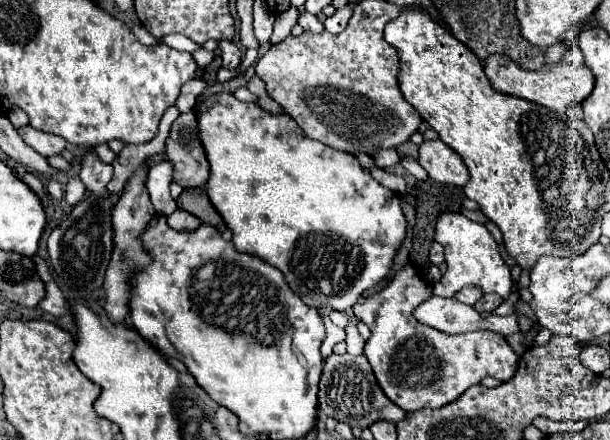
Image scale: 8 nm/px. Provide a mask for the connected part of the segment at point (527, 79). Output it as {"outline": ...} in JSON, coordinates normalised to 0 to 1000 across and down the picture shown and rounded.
{"outline":[[[803,123],[793,136],[793,164],[803,177],[810,205],[869,227],[875,236],[885,236],[885,241],[895,241],[902,250],[911,250],[911,255],[921,255],[931,264],[944,264],[944,268],[951,268],[951,245],[954,245],[957,223],[967,214],[967,205],[974,205],[974,173],[970,173],[967,155],[961,155],[961,150],[941,155],[934,145],[925,145],[925,141],[892,145],[882,159],[856,159],[833,127]]]}

